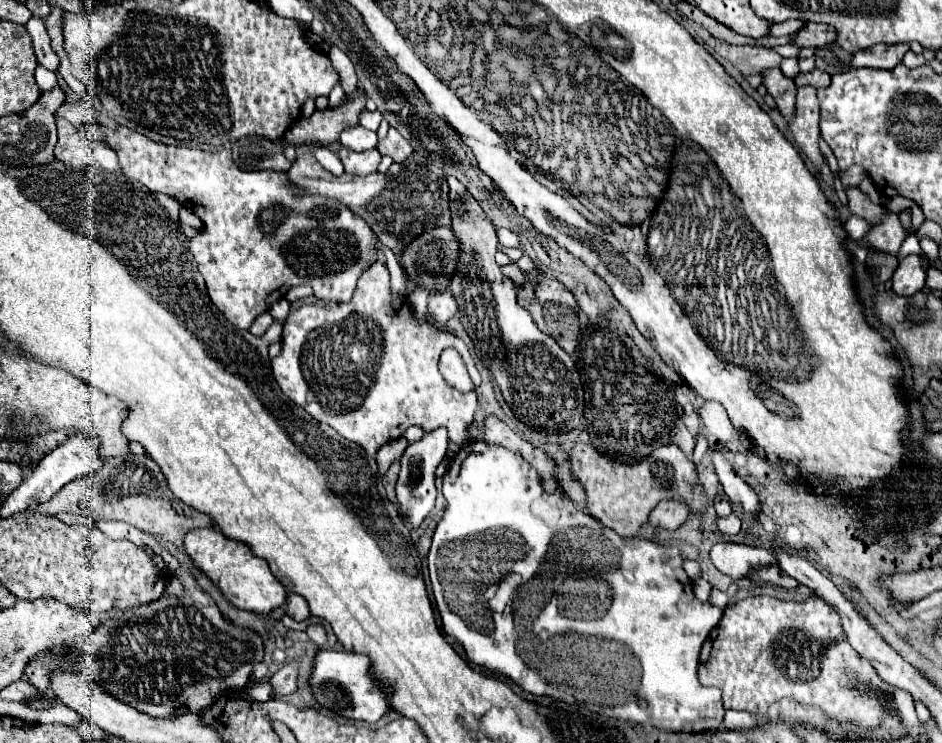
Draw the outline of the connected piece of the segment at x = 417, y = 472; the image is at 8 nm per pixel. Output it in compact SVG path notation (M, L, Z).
M438 427L430 433L426 433L420 441L410 443L400 459L402 469L396 481L396 499L398 499L398 515L400 519L408 521L412 527L420 527L422 521L428 517L428 513L434 507L436 499L436 467L446 455L448 445L448 433L446 427Z

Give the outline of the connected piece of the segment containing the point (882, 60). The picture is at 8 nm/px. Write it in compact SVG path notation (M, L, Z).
M878 43L874 47L862 49L854 53L852 57L852 67L874 67L874 69L894 69L904 53L910 49L908 43L894 43L894 45L884 45Z

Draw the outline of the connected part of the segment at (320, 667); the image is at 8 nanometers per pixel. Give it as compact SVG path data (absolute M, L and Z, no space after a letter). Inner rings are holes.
M322 649L316 655L314 661L314 673L310 679L310 687L314 691L314 697L318 703L336 715L348 717L348 719L360 719L368 723L380 721L386 713L392 711L390 701L386 699L388 689L382 689L382 683L374 679L370 673L370 659L366 655L338 651L338 649Z

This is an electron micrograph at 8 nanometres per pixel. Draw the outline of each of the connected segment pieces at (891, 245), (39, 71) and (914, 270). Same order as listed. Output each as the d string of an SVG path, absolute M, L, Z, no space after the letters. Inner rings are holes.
M888 213L878 225L874 225L868 231L868 235L864 237L864 243L868 247L878 247L880 251L898 255L906 235L908 235L908 229L902 227L898 213Z
M38 65L38 67L36 67L36 83L38 83L40 91L44 93L44 91L48 91L50 87L54 87L54 85L58 83L58 75L52 73L52 71L48 71L46 67Z
M906 255L892 277L892 287L898 295L914 295L926 283L926 269L920 255Z

